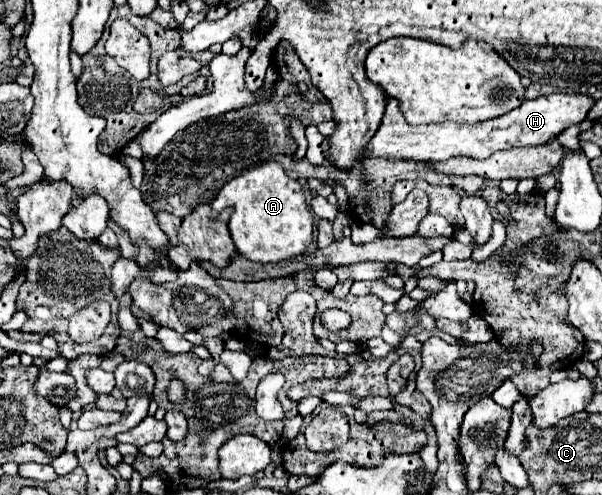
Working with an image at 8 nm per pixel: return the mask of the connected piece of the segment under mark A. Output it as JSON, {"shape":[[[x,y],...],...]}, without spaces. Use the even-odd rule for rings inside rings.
{"shape":[[[265,162],[241,176],[231,178],[217,198],[210,203],[213,218],[227,207],[233,207],[229,232],[239,254],[251,262],[283,262],[305,254],[313,242],[313,212],[305,202],[301,184],[289,178],[279,162]]]}

